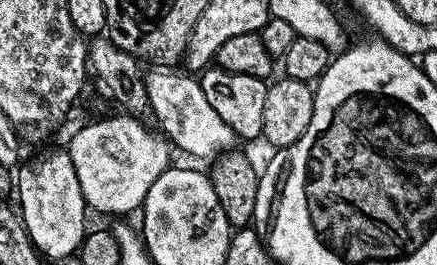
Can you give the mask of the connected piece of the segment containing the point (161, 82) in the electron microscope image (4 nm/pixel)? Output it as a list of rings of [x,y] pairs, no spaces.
[[[154,69],[150,72],[145,76],[145,89],[148,91],[151,114],[162,127],[163,136],[177,150],[179,148],[198,159],[210,161],[237,146],[238,138],[213,110],[201,82],[195,76],[174,73],[178,71],[170,69]]]

